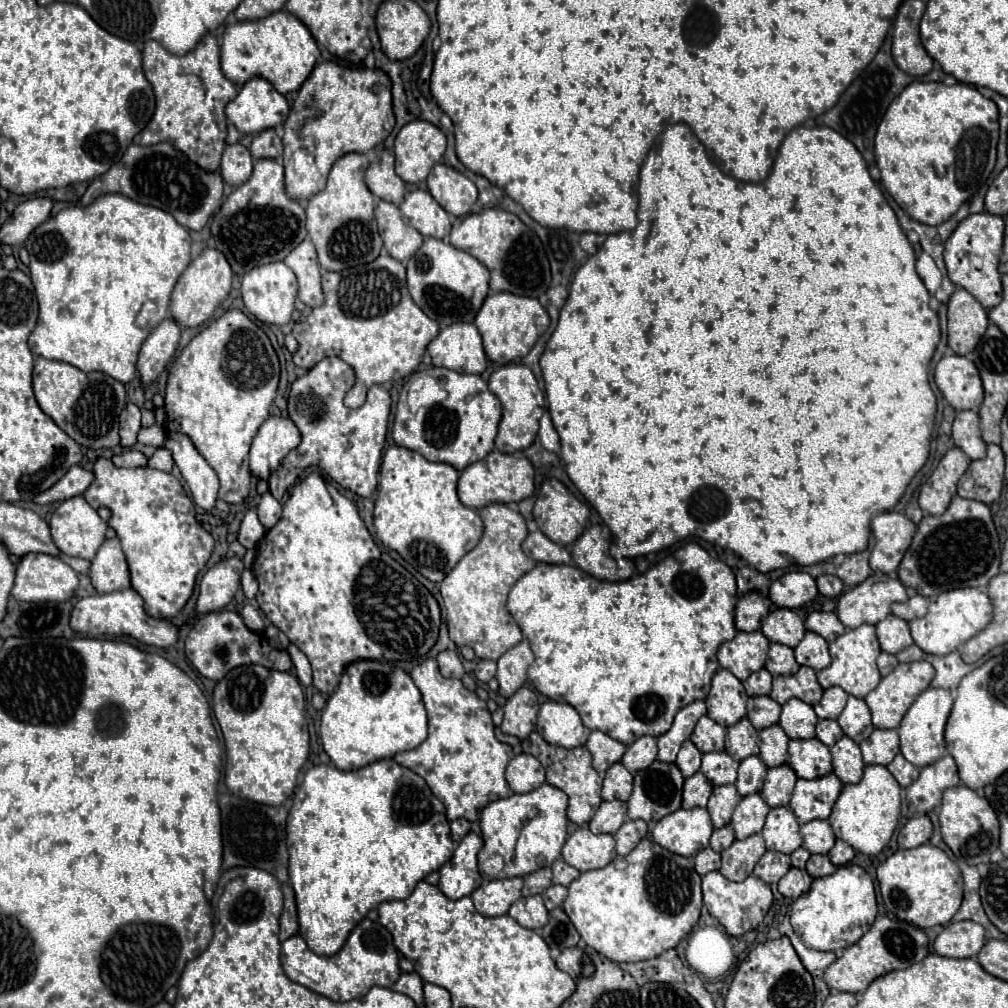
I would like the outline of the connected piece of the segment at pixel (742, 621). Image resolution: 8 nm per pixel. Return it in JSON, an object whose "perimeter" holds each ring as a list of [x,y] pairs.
{"perimeter":[[[749,592],[743,598],[739,598],[735,606],[735,626],[741,632],[755,632],[761,630],[761,622],[769,614],[767,604],[757,592]]]}

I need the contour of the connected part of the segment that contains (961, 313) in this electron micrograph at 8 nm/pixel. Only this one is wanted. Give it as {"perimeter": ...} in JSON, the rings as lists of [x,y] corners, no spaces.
{"perimeter":[[[963,288],[955,290],[949,299],[947,321],[949,348],[959,356],[973,352],[989,326],[987,310]]]}

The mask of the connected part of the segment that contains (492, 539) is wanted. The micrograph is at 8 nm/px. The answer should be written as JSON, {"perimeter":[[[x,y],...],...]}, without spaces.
{"perimeter":[[[489,504],[479,510],[479,516],[484,524],[479,544],[445,576],[439,592],[447,610],[449,638],[459,648],[471,646],[477,658],[497,660],[523,638],[513,616],[507,612],[507,594],[523,574],[535,568],[535,560],[526,556],[521,548],[529,532],[519,512],[511,510],[507,504]]]}

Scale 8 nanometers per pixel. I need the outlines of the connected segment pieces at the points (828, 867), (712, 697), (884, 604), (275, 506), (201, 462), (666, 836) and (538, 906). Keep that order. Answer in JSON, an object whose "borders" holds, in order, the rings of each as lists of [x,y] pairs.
{"borders":[[[[813,854],[807,862],[807,872],[811,878],[821,878],[821,876],[829,876],[831,872],[835,872],[835,866],[831,864],[829,856]]],[[[717,670],[711,680],[711,692],[705,700],[707,716],[711,716],[717,724],[733,726],[741,718],[745,718],[747,694],[743,684],[727,670]]],[[[873,574],[865,582],[847,590],[837,604],[837,616],[847,628],[877,624],[891,614],[893,602],[905,602],[905,586],[887,574]]],[[[267,491],[261,495],[260,502],[257,505],[257,514],[262,525],[266,529],[271,529],[279,522],[281,504],[279,504],[273,495]]],[[[169,434],[165,438],[165,446],[173,452],[175,464],[179,466],[181,476],[191,490],[193,502],[205,512],[211,512],[215,508],[219,488],[215,470],[205,462],[205,458],[197,452],[193,442],[185,434]]],[[[679,808],[661,818],[651,836],[659,846],[689,858],[709,846],[711,832],[713,824],[705,808]]],[[[529,896],[529,898],[519,898],[511,908],[509,916],[517,920],[523,928],[543,928],[547,924],[547,908],[543,904],[541,896]]]]}

